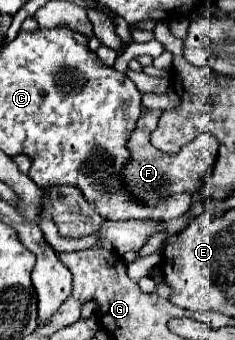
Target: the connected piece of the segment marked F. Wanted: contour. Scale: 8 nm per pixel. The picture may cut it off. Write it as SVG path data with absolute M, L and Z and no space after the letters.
M143 111L141 113L131 133L131 139L127 143L129 159L121 167L123 183L127 183L127 187L135 191L135 199L143 199L143 203L159 203L159 199L167 199L167 195L177 195L177 193L189 193L189 195L201 193L203 183L207 181L207 175L211 173L215 159L217 159L217 141L209 133L195 137L175 155L163 153L157 147L153 147L151 131L155 131L155 125L159 123L161 113L163 111Z

